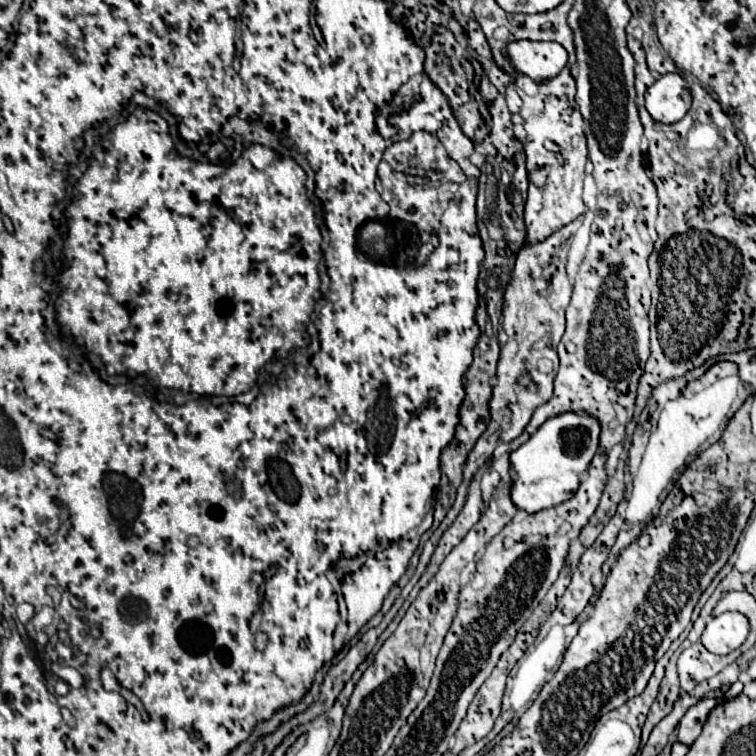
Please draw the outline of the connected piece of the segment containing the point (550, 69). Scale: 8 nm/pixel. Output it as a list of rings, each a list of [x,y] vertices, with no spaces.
[[[544,45],[542,49],[524,49],[522,53],[510,53],[508,57],[512,61],[512,65],[526,77],[530,77],[532,81],[544,81],[550,77],[556,77],[562,67],[568,61],[568,53],[562,45]]]

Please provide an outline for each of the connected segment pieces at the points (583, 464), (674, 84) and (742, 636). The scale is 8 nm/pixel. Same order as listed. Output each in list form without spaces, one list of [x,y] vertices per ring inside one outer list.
[[[568,411],[546,419],[524,445],[510,453],[512,469],[516,471],[512,487],[512,501],[516,507],[528,513],[538,513],[572,499],[580,487],[580,473],[588,471],[598,445],[600,421],[596,421],[596,417]]]
[[[680,73],[662,75],[646,91],[646,109],[660,123],[680,121],[692,105],[690,91]]]
[[[726,611],[708,621],[700,641],[710,653],[728,655],[746,641],[748,633],[750,633],[748,617],[736,611]]]

